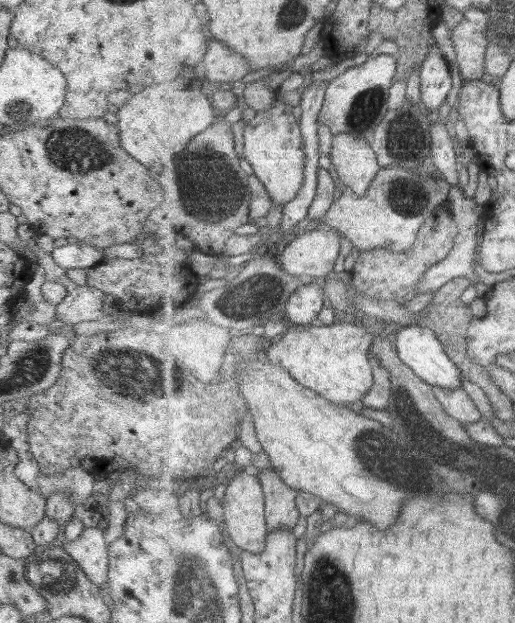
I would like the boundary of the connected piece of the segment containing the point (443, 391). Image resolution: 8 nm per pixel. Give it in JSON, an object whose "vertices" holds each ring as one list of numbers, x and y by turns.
{"vertices":[[436,386,436,393,443,401,446,409,465,424,469,421,481,421,487,418,479,408,477,401,463,386,461,388,443,388,443,386]]}

